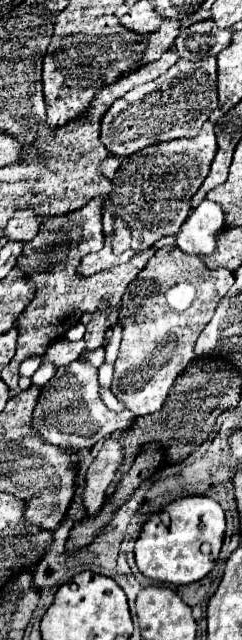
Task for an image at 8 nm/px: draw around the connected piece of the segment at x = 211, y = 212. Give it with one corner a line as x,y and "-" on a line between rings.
206,198
182,224
180,232
176,234
176,246
190,256
212,256
224,228
222,206

